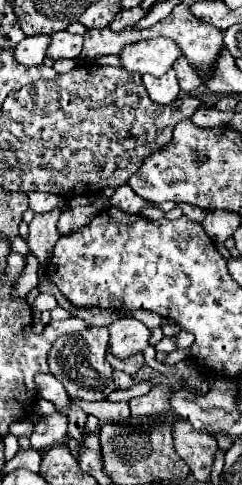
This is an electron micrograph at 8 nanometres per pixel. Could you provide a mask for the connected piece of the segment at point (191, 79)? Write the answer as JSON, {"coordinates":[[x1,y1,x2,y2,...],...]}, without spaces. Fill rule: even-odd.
{"coordinates":[[183,55,173,63,173,69,175,69,175,73,177,73,179,87,181,87,183,93,191,93,195,87,201,85,199,75,195,75,193,67,187,63,187,59,183,59]]}

